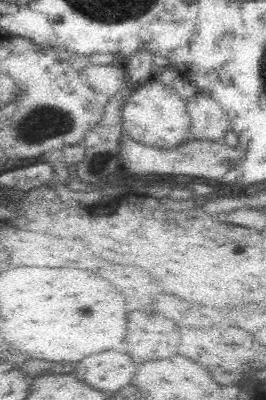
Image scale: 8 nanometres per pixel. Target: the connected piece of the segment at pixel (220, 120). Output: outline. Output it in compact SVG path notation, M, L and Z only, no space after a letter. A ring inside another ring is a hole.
M198 95L195 101L186 103L186 112L190 119L189 133L195 141L219 144L222 137L229 144L230 121L215 100Z

